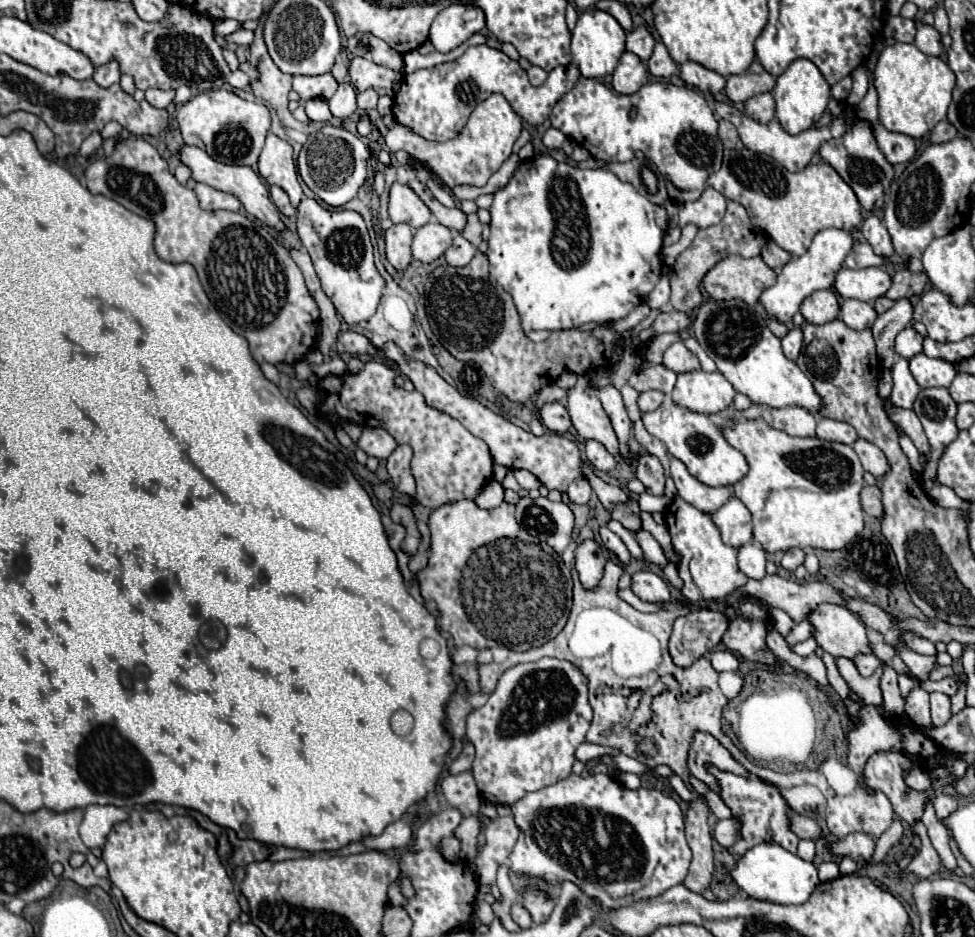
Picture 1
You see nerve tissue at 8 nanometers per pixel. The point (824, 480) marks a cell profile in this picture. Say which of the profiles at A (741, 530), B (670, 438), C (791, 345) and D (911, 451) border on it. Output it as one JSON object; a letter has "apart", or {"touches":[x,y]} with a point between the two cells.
{"A":{"touches":[749,511]},"B":{"touches":[741,453]},"C":"apart","D":"apart"}

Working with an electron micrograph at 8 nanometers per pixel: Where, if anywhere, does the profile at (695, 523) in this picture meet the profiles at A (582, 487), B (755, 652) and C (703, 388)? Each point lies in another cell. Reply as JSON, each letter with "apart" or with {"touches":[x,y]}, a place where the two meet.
{"A":"apart","B":{"touches":[718,599]},"C":"apart"}

